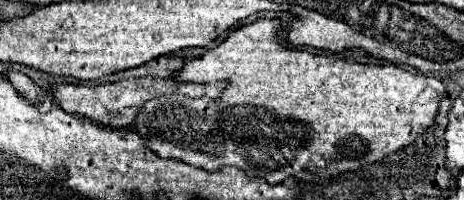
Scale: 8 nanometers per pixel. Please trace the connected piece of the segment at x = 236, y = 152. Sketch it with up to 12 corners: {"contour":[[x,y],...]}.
{"contour":[[260,19],[152,99],[160,157],[330,183],[408,147],[446,85],[286,49]]}

